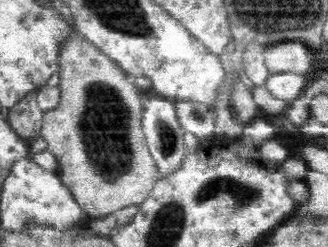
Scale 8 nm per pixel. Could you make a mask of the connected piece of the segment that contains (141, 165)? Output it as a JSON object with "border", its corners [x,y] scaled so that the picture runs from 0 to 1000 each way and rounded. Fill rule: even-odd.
{"border":[[[235,150],[229,166],[204,174],[198,182],[198,206],[186,215],[186,328],[180,356],[186,356],[186,409],[168,441],[137,449],[131,482],[131,514],[125,551],[137,559],[143,579],[143,603],[162,619],[177,652],[177,672],[168,688],[171,704],[183,717],[192,749],[216,777],[229,822],[238,842],[277,887],[277,895],[308,895],[320,887],[326,870],[345,870],[357,854],[375,854],[375,846],[393,846],[393,838],[424,838],[430,822],[439,822],[442,806],[460,789],[473,729],[488,721],[494,700],[479,676],[473,648],[463,640],[460,615],[442,579],[439,551],[430,530],[430,393],[418,364],[418,344],[402,344],[387,332],[387,312],[363,279],[348,271],[348,255],[326,239],[311,215],[302,215],[268,166],[259,166],[250,150]]]}

